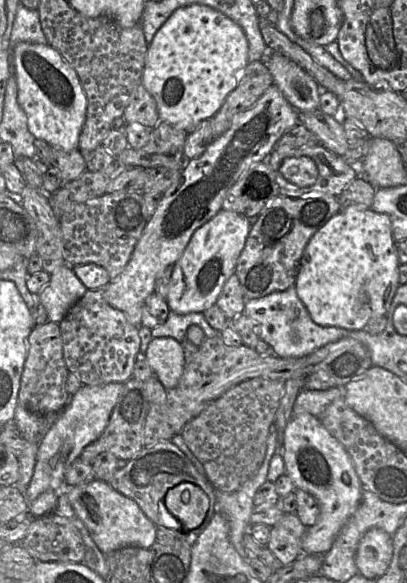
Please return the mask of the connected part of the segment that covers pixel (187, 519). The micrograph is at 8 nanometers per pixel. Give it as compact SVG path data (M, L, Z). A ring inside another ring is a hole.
M182 482L167 492L165 506L185 529L193 530L204 521L209 508L209 499L198 486Z

